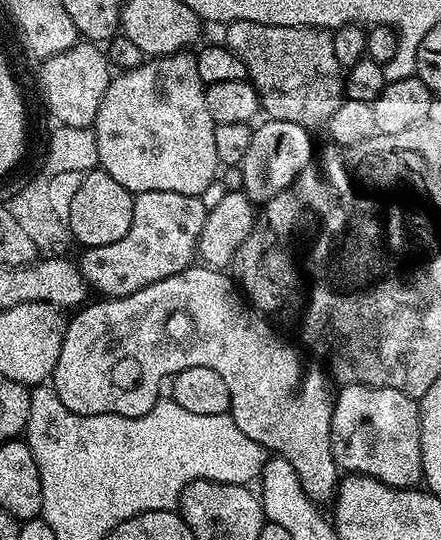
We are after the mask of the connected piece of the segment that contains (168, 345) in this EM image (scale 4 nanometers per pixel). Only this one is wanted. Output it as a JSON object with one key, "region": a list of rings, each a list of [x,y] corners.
{"region":[[[202,263],[192,264],[191,268],[181,271],[177,275],[169,275],[165,279],[161,279],[157,283],[153,283],[149,287],[145,287],[141,291],[137,291],[128,297],[113,297],[110,299],[95,299],[90,303],[84,304],[82,308],[74,314],[75,317],[66,322],[63,331],[63,346],[61,347],[61,355],[55,364],[54,380],[59,381],[79,381],[79,405],[77,411],[81,415],[105,415],[112,413],[113,415],[121,415],[122,417],[140,417],[149,412],[161,399],[159,388],[164,385],[168,379],[174,378],[175,374],[189,367],[209,367],[213,371],[217,371],[217,375],[221,375],[221,379],[225,379],[225,387],[229,387],[231,392],[231,407],[229,410],[230,417],[235,420],[237,427],[241,427],[241,431],[245,435],[249,435],[249,439],[253,439],[253,443],[261,443],[261,447],[270,451],[274,456],[284,457],[289,463],[293,463],[293,471],[297,471],[297,475],[301,479],[301,487],[305,491],[305,495],[314,504],[320,507],[326,506],[336,495],[341,480],[341,470],[335,464],[335,456],[331,450],[331,406],[333,404],[333,389],[327,386],[329,377],[322,368],[319,369],[303,369],[303,365],[299,362],[299,353],[287,341],[282,341],[277,334],[271,330],[272,322],[266,316],[260,315],[245,300],[244,294],[237,288],[236,282],[222,269],[213,269]]]}

